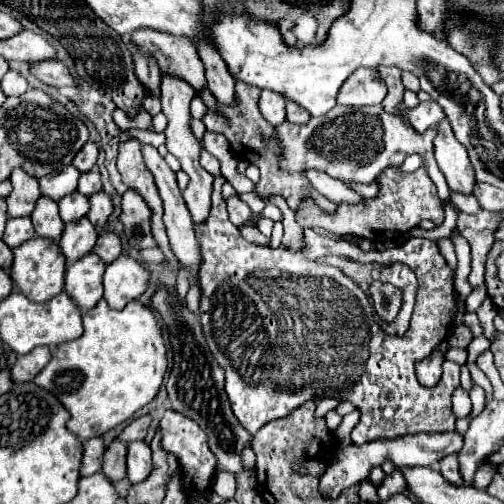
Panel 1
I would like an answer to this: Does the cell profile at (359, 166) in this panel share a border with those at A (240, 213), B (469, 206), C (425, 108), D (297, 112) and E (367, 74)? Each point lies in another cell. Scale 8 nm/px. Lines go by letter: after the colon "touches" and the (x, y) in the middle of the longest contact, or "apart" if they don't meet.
A: apart
B: touches (454, 203)
C: touches (417, 131)
D: touches (298, 123)
E: touches (357, 106)

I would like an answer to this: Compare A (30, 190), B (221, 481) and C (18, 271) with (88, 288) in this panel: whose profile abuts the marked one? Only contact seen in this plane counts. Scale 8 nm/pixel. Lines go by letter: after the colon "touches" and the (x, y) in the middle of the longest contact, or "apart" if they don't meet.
A: apart
B: apart
C: touches (64, 277)

